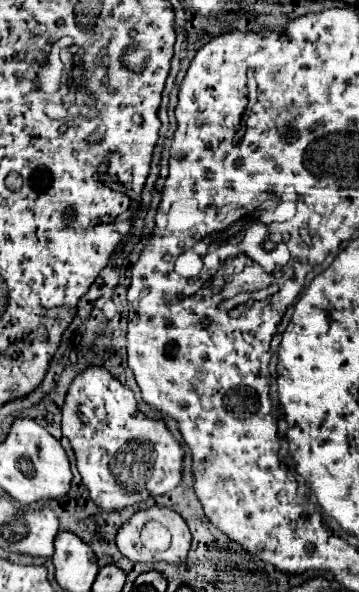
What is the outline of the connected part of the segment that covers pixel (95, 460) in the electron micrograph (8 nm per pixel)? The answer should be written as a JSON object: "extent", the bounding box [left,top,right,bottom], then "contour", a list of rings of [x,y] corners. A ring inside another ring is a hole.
{"extent":[62,366,184,512],"contour":[[[92,366],[74,378],[66,394],[66,402],[62,406],[62,432],[64,436],[68,436],[74,448],[76,466],[84,486],[88,488],[92,500],[106,512],[118,512],[120,508],[138,506],[148,498],[166,494],[170,488],[176,488],[176,484],[180,482],[180,468],[184,456],[180,444],[168,432],[164,422],[148,420],[142,412],[138,412],[132,390],[122,386],[104,368]]]}

